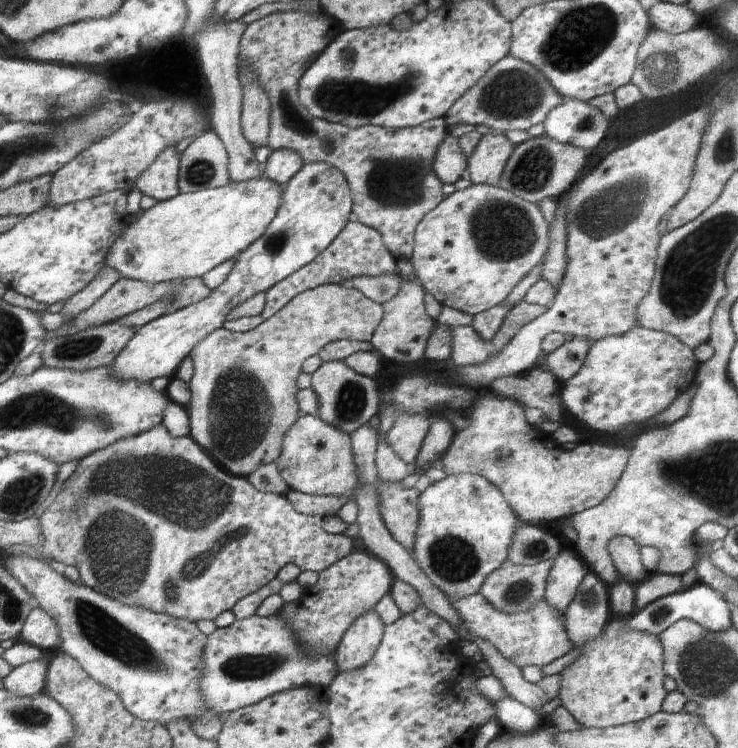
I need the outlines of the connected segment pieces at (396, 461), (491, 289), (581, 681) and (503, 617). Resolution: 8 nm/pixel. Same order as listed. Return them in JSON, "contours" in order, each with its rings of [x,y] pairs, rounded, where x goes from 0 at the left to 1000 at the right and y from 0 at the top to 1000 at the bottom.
{"contours":[[[[523,583],[512,584],[508,619],[514,642],[526,648],[543,646],[561,628],[560,623],[545,618],[545,614],[534,607]]],[[[648,245],[607,261],[572,290],[556,349],[577,390],[602,410],[642,422],[683,404],[709,369],[736,350],[744,330],[744,301],[726,271],[713,270],[675,247]]],[[[827,825],[814,853],[797,860],[789,868],[789,877],[759,900],[760,943],[791,972],[821,973],[851,967],[863,967],[896,951],[904,925],[900,921],[898,864],[893,852],[873,844],[846,844],[851,828]]],[[[649,791],[607,802],[623,825],[619,840],[622,856],[634,856],[638,848],[648,854],[656,854],[699,890],[724,889],[740,893],[741,888],[764,877],[776,866],[766,844],[764,824],[748,813],[738,799],[724,813],[695,822],[672,816]]]]}

